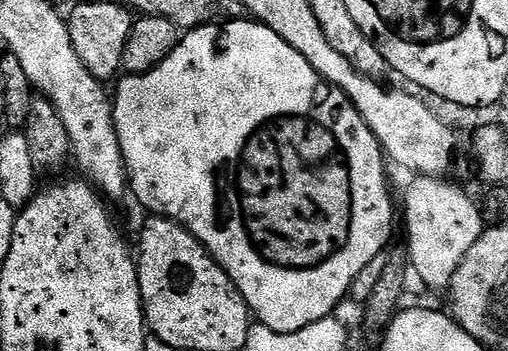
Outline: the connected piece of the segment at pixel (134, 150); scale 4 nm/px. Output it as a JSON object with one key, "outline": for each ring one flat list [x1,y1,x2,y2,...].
{"outline":[[248,17,193,27,181,38,174,53,162,61,162,65,144,75,125,74,116,85,112,116,118,141,122,145,122,157,126,161,131,194,136,194,137,201,153,216,172,219,183,225,232,278,233,285,248,302,249,312,263,326,285,335,300,331,320,319,329,318,335,312,332,310,343,301,344,295,346,299,351,292,358,273,362,273,370,261,381,258,383,251,380,250,387,245,392,235,393,192,386,178,384,149,346,93,327,83,312,68,310,61,306,61,302,53,278,37,274,29]]}

